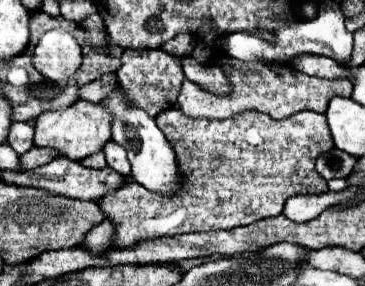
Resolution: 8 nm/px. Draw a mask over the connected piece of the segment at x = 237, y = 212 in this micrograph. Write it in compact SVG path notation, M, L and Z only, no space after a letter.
M167 108L155 116L155 122L169 140L171 148L177 152L181 188L173 196L157 196L131 180L117 188L117 192L103 196L97 204L105 218L109 218L115 226L111 248L129 248L141 240L177 236L185 232L229 230L235 226L253 224L255 220L281 214L285 200L291 196L327 192L327 182L315 172L315 158L333 148L325 114L299 112L285 120L273 120L261 112L243 112L227 120L197 120L187 118L177 108Z

